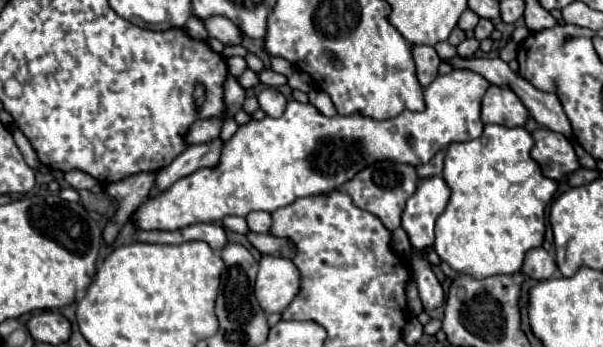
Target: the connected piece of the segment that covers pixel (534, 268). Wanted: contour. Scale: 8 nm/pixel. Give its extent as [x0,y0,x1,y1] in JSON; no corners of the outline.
[522,248,556,280]

